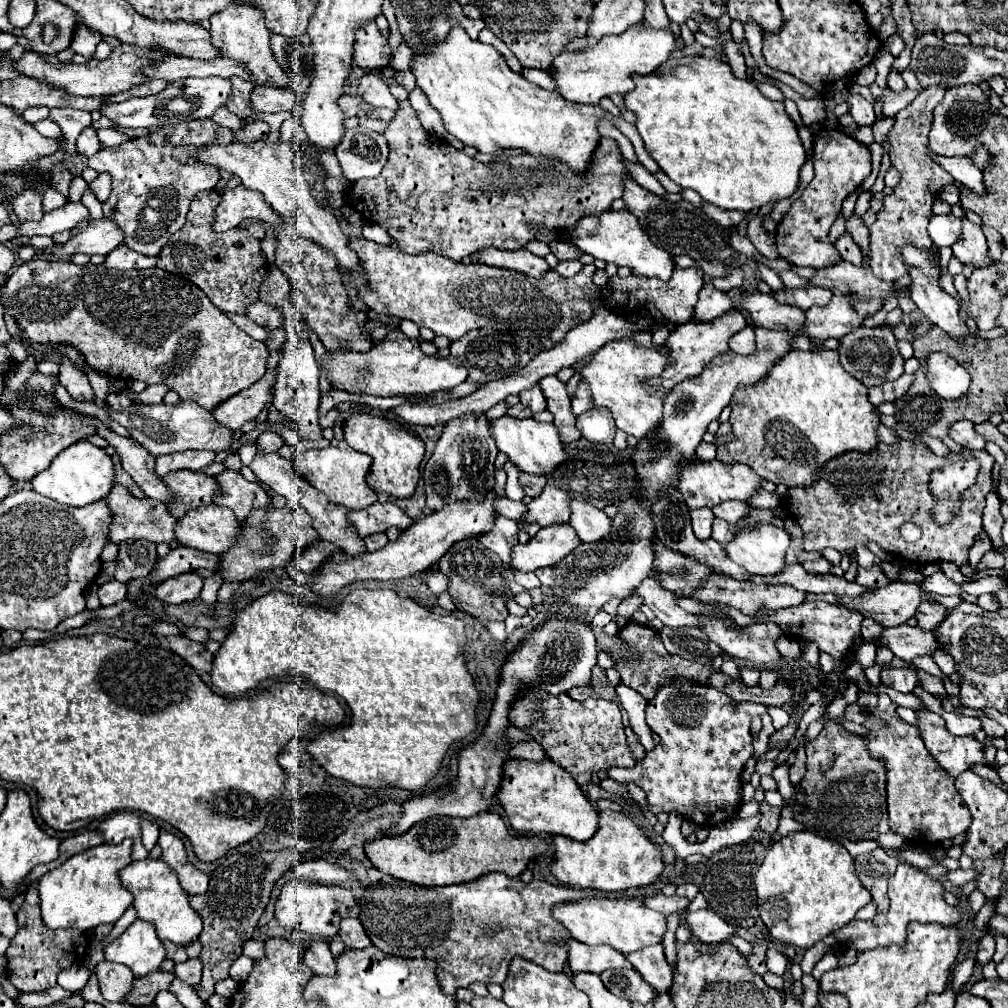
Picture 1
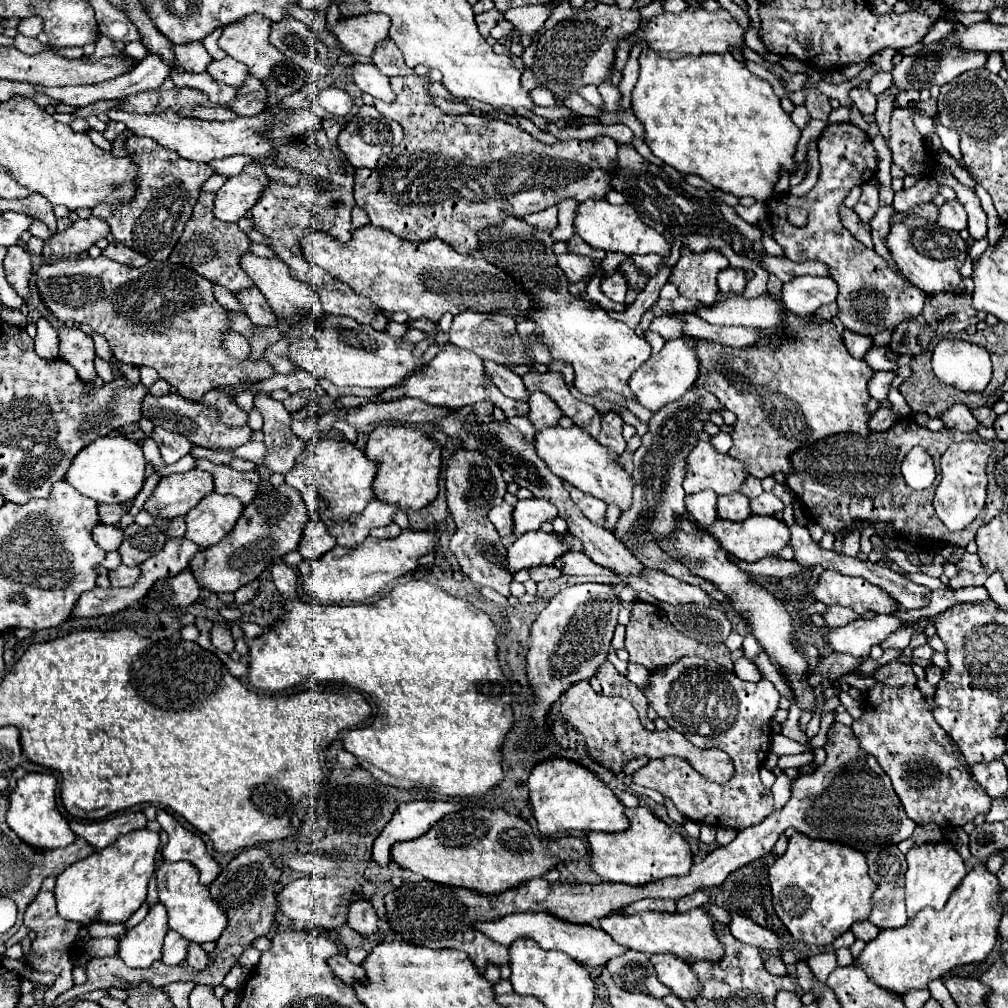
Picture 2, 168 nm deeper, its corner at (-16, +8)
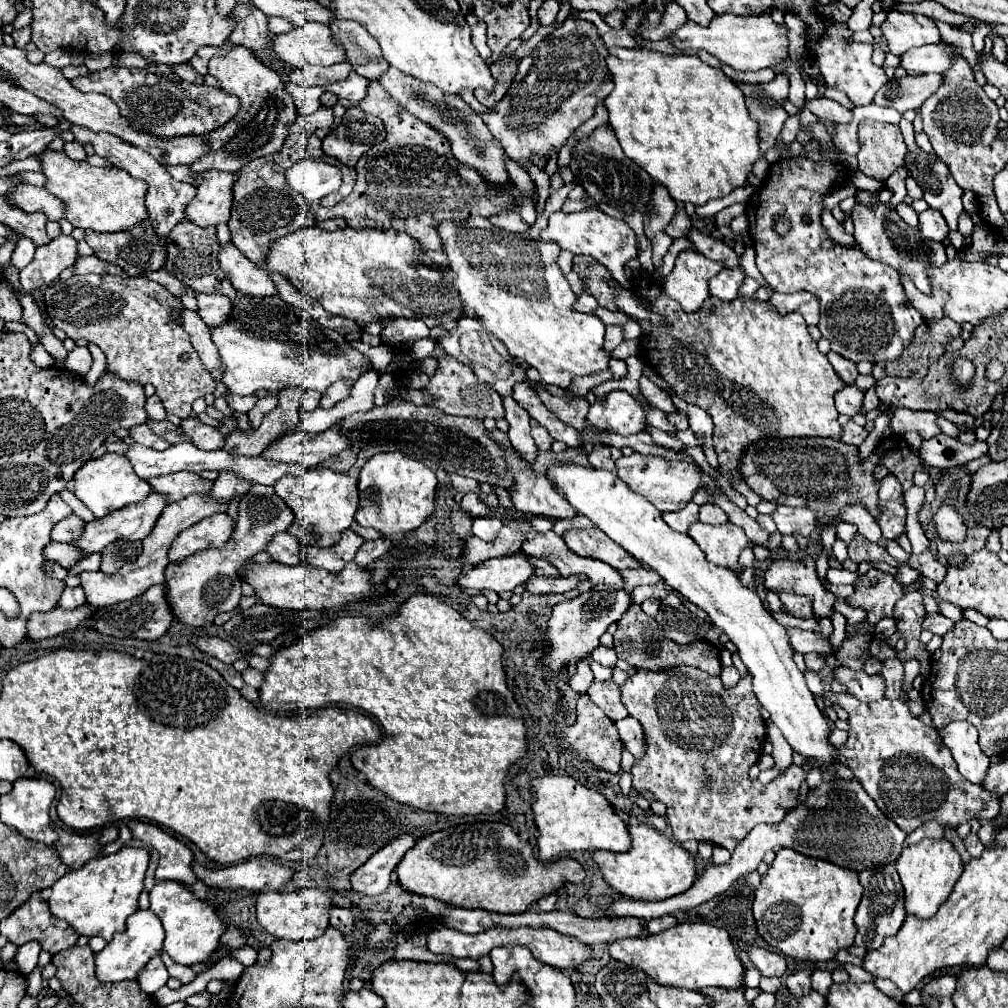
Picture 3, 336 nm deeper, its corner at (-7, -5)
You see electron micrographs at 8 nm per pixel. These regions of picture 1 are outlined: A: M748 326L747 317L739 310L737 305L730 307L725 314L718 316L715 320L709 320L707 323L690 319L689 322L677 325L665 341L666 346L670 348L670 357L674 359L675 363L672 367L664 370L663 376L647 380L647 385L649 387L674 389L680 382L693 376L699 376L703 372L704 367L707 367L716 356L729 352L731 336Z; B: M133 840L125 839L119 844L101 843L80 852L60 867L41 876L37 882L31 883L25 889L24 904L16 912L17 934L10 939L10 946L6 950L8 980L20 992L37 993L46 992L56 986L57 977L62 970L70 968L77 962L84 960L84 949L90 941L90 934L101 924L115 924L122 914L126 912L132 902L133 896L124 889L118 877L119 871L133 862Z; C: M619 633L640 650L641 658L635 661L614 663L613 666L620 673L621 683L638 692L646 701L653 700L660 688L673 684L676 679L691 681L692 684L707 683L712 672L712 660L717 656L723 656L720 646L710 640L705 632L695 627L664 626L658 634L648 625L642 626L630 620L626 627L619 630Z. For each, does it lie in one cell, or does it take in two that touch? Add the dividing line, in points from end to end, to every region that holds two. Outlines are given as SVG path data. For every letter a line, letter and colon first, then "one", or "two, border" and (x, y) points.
A: one
B: two, border (36, 882), (40, 915), (43, 923), (51, 929), (75, 928), (87, 933)
C: two, border (659, 634), (663, 645), (672, 654), (685, 659), (710, 664)

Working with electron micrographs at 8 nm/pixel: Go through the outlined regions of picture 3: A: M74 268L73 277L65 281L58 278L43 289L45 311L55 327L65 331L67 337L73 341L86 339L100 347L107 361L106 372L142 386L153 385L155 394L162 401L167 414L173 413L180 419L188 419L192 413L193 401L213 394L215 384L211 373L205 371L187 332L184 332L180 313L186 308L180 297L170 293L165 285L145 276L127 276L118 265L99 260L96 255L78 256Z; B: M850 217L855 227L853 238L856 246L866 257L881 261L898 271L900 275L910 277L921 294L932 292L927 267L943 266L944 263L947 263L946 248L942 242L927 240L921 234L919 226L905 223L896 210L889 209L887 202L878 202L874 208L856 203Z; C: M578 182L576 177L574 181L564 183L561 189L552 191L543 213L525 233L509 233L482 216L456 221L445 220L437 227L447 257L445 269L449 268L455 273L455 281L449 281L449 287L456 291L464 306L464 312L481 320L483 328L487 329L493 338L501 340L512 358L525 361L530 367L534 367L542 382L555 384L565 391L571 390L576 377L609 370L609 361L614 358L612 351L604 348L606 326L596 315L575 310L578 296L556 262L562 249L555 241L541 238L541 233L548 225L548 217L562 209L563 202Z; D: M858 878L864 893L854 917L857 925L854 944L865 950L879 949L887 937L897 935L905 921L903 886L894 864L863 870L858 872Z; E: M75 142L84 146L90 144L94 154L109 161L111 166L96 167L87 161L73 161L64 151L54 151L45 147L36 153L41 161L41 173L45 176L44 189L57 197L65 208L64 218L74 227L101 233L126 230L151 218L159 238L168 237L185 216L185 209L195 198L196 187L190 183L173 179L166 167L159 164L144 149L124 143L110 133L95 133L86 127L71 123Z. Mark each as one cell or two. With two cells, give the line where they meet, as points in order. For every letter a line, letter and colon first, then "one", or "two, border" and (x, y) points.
A: two, border (75, 274), (107, 273), (122, 277), (128, 276)
B: one
C: one
D: one
E: two, border (111, 166), (114, 165), (126, 170), (146, 184), (147, 190), (144, 204), (149, 217)

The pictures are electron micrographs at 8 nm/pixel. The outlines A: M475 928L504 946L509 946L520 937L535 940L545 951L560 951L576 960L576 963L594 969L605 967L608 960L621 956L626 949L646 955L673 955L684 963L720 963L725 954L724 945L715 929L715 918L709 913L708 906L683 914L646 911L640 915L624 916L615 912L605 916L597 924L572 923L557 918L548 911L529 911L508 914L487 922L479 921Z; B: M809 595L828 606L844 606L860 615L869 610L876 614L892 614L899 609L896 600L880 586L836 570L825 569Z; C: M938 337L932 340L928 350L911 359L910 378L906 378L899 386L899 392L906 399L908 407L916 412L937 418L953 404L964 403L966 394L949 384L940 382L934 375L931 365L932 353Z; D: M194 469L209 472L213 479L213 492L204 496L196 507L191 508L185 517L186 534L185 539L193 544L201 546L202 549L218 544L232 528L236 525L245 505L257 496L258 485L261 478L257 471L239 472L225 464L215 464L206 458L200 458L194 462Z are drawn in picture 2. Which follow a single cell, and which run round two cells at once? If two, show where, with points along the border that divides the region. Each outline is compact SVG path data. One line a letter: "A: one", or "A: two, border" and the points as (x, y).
A: two, border (596, 924), (611, 937), (626, 948)
B: one
C: one
D: two, border (213, 491), (220, 494), (234, 495), (245, 504)

